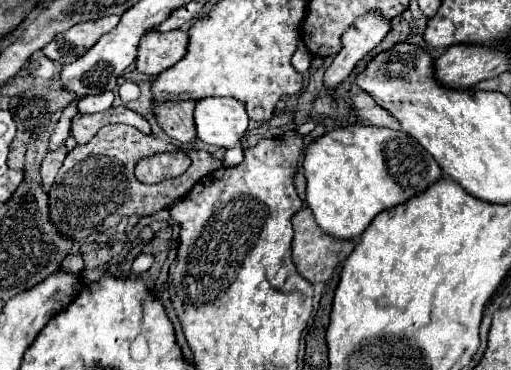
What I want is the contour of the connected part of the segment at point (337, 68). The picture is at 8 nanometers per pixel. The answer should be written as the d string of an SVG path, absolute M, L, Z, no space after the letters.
M361 16L359 22L355 22L345 34L343 34L343 48L327 68L323 82L327 88L339 86L375 46L385 38L389 32L389 20L383 20L381 16Z

